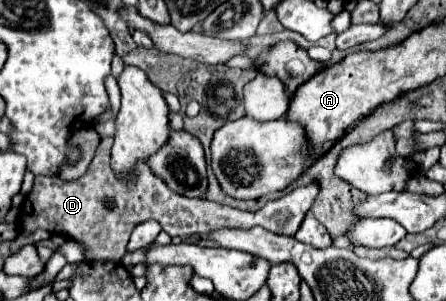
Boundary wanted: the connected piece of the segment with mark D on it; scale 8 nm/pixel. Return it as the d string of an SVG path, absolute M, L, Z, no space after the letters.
M103 138L97 154L81 180L63 182L59 176L35 176L33 192L25 198L21 210L21 226L23 232L31 232L35 228L45 228L51 234L65 234L75 242L85 244L87 260L101 262L121 262L127 252L127 242L133 228L145 220L157 220L161 228L171 236L187 238L191 234L209 234L221 228L253 228L261 226L273 234L295 236L299 230L307 210L315 202L319 192L317 184L309 184L305 188L297 188L291 194L267 202L261 210L247 212L231 206L221 206L217 202L209 202L203 198L185 198L167 188L167 184L151 172L149 166L139 166L139 174L135 178L119 180L115 178L109 158L111 158L111 138Z

